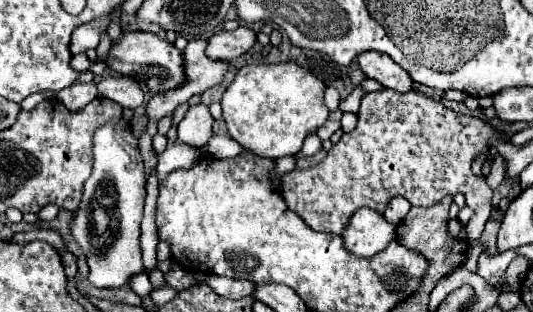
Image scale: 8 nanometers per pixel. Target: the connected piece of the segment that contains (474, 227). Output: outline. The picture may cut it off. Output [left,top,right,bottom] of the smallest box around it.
[282,88,506,240]

